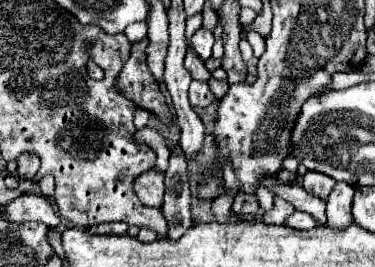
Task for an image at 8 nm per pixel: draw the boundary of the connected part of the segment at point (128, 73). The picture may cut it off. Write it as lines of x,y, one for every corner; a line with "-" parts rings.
146,41
132,43
130,57
118,73
116,87
120,93
134,103
134,107
146,109
150,115
156,115
164,125
170,127
170,111
164,107
164,95
158,83
148,75
146,67

